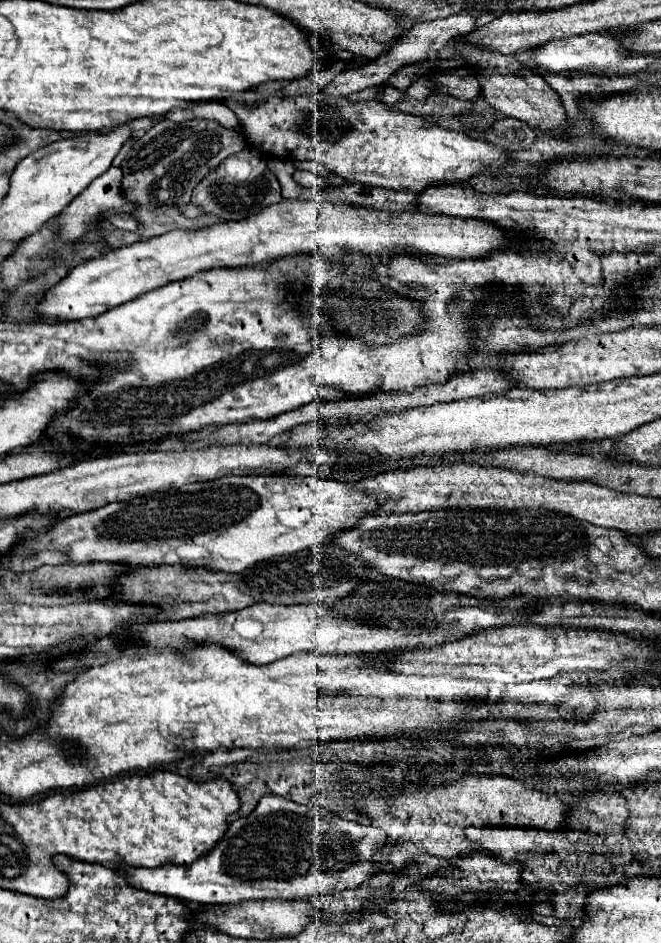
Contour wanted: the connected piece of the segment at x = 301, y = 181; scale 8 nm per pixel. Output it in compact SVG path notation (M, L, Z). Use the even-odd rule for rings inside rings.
M296 169L294 175L292 175L292 179L294 179L298 185L302 185L302 187L324 187L324 185L328 183L328 181L322 179L320 175L310 173L310 171L304 171L304 169Z

